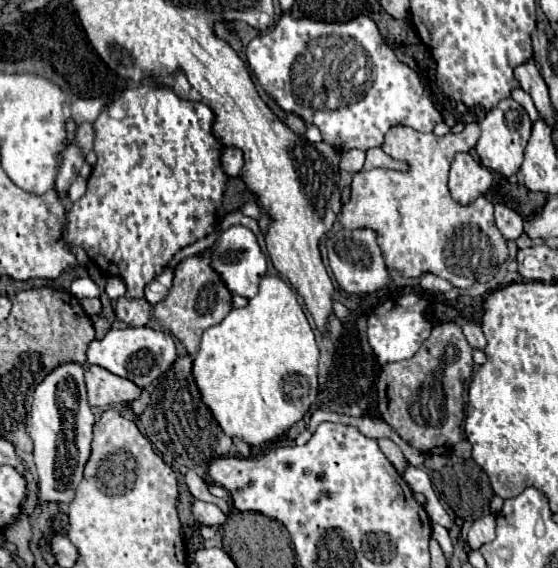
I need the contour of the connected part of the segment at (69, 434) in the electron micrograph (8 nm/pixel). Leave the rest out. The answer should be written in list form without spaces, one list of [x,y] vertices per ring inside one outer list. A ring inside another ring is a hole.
[[[73,361],[57,365],[35,389],[29,425],[43,501],[67,505],[73,499],[75,487],[83,479],[83,467],[91,453],[93,423],[95,417],[87,403],[87,391],[83,383],[83,365]]]

